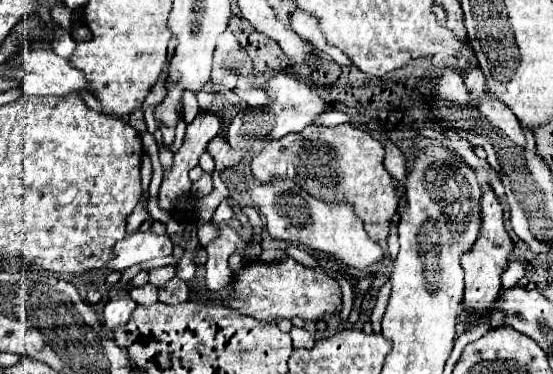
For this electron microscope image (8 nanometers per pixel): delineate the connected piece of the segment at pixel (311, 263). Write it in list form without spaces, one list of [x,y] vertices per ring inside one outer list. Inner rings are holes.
[[[289,246],[285,252],[302,265],[315,269],[320,267],[315,258],[302,247]]]

